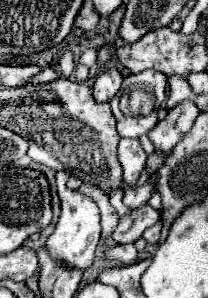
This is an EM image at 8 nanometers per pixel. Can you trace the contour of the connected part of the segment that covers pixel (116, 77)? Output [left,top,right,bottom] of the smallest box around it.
[94,67,122,103]

